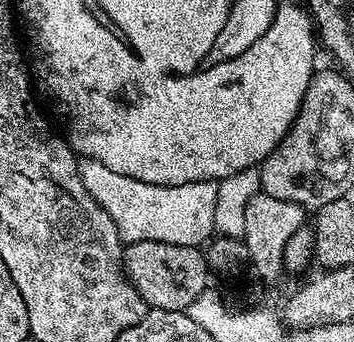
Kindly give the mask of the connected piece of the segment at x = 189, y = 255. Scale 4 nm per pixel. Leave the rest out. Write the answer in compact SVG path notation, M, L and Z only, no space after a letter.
M140 238L136 244L127 244L123 253L123 271L137 290L148 309L160 308L182 312L194 300L208 291L209 269L202 251L187 244L166 244L163 238Z

